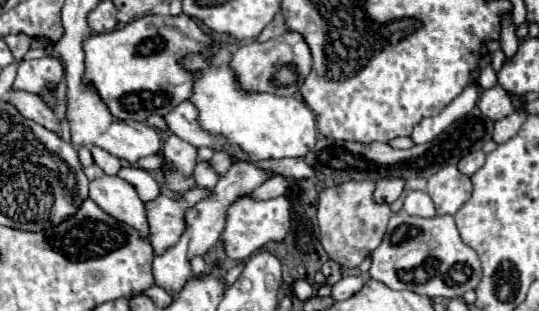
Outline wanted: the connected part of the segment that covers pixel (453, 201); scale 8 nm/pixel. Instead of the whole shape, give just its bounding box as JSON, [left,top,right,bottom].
[428,165,472,215]

